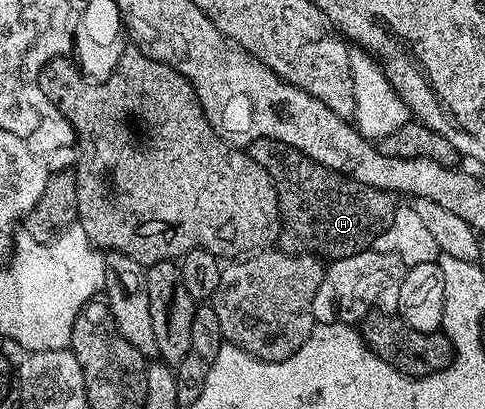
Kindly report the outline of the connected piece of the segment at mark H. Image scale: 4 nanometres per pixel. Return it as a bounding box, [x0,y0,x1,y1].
[247,137,399,261]

